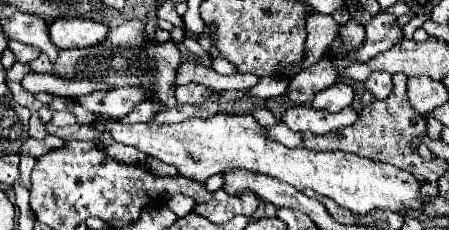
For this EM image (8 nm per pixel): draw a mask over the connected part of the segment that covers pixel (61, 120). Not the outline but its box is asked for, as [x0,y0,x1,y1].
[49,111,77,127]

